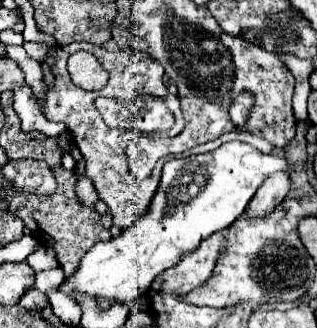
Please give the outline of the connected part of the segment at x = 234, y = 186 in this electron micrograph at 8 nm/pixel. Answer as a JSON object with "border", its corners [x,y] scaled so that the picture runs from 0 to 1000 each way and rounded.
{"border":[[[754,427],[716,433],[672,463],[647,463],[647,470],[621,470],[621,476],[596,476],[596,482],[571,482],[571,488],[533,488],[514,506],[508,555],[502,555],[502,573],[495,573],[476,622],[470,622],[470,640],[457,652],[438,652],[438,665],[413,683],[413,695],[388,701],[375,720],[363,720],[338,738],[306,738],[262,780],[249,823],[224,848],[205,848],[205,866],[192,872],[192,884],[224,909],[237,890],[268,890],[300,909],[344,909],[363,921],[432,915],[432,896],[457,896],[470,884],[476,860],[508,829],[552,811],[584,774],[621,762],[634,732],[729,689],[729,677],[741,677],[741,665],[754,665],[773,646],[785,610],[804,598],[811,573],[836,555],[836,543],[849,530],[912,524],[912,518],[918,518],[918,506],[905,500],[899,482],[886,482],[874,470],[830,470],[830,463],[804,457],[792,439],[773,439]]]}

